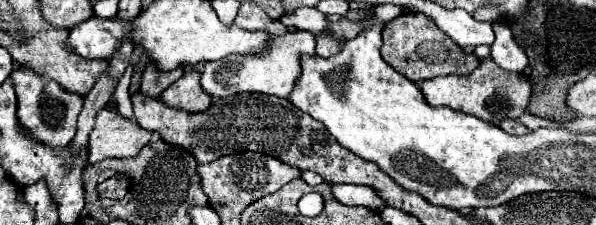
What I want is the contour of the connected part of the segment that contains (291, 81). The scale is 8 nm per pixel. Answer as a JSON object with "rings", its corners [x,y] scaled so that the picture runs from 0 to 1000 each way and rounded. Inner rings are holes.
{"rings":[[[483,138],[473,164],[453,164],[450,200],[453,227],[433,244],[389,244],[376,253],[376,271],[346,280],[339,316],[339,396],[359,431],[383,431],[389,413],[450,413],[483,440],[497,387],[497,342],[503,342],[503,253],[530,244],[530,164],[517,138]]]}

